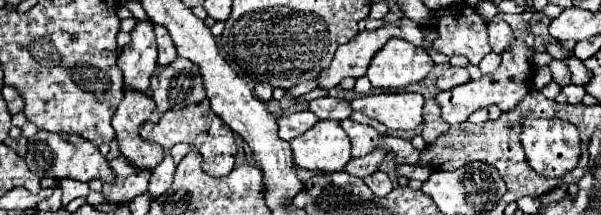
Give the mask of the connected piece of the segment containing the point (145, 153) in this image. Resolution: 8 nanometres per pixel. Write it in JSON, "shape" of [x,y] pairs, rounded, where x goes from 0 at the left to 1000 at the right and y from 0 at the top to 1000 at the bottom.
{"shape":[[[206,409],[206,456],[186,540],[186,586],[193,605],[200,707],[233,781],[256,781],[256,763],[270,744],[273,698],[260,660],[240,651],[233,633],[230,595],[243,558],[266,558],[256,465],[223,409]]]}

